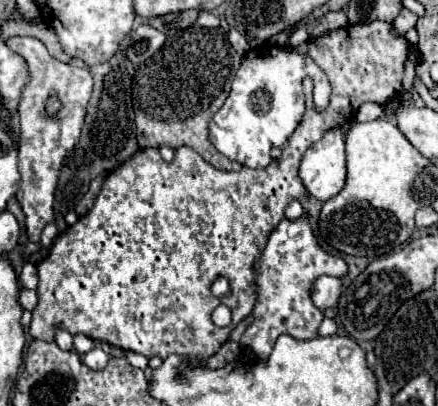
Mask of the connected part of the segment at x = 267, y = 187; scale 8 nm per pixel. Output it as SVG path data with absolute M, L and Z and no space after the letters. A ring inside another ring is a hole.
M375 20L373 24L359 24L359 26L347 26L347 28L339 28L335 32L329 32L321 38L315 38L307 44L307 56L313 58L313 62L327 74L329 82L331 82L331 102L327 106L325 112L315 112L313 110L313 94L311 94L311 88L305 88L305 116L301 120L301 124L295 128L295 132L291 134L289 142L287 142L287 148L283 148L283 154L279 160L273 160L271 166L267 168L247 168L243 166L239 172L225 172L225 170L217 170L213 168L209 162L205 162L193 148L189 146L179 146L175 150L175 156L173 156L173 162L165 162L159 154L157 148L143 148L139 150L137 154L133 154L125 164L117 166L113 172L109 172L109 176L105 178L103 182L103 188L93 204L93 208L81 216L73 226L69 226L61 236L57 236L49 248L49 254L37 264L37 274L39 274L39 284L37 284L36 290L29 290L21 288L19 290L19 304L28 311L32 311L33 318L31 318L31 326L29 326L29 332L33 338L39 338L39 340L53 340L55 336L55 326L59 324L61 328L69 330L73 336L75 334L85 334L85 336L91 336L93 340L99 340L99 342L107 342L111 346L117 346L121 350L133 350L133 352L139 352L143 356L169 356L169 352L181 352L181 356L193 356L197 360L201 360L201 356L209 358L213 354L219 352L219 348L227 342L231 330L241 322L241 318L245 318L251 308L255 306L257 302L257 284L255 284L255 264L267 244L267 238L269 234L277 228L277 224L285 218L285 208L301 198L305 194L305 186L301 184L299 176L297 176L297 164L301 162L301 156L305 152L305 148L309 148L311 144L315 144L317 140L321 140L321 136L329 130L329 128L335 128L335 126L343 126L349 118L353 118L353 114L359 110L361 104L365 102L377 102L377 104L385 104L391 96L399 94L401 92L401 78L403 78L403 64L407 60L407 46L409 42L405 38L395 38L391 36L391 24L387 22L379 22ZM217 276L225 276L229 282L231 282L231 294L225 296L225 298L215 298L211 294L211 282L217 278ZM219 304L225 304L227 308L231 308L231 314L233 314L233 320L229 326L225 328L219 328L211 322L211 312L219 306Z

